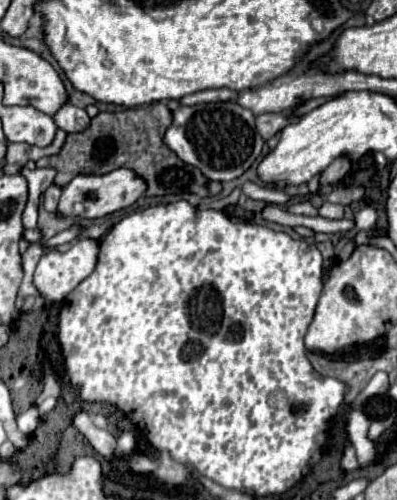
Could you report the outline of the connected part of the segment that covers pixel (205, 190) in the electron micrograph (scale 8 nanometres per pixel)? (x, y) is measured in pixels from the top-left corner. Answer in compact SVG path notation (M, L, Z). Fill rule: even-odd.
M154 102L134 110L100 112L90 120L90 126L84 132L66 134L64 146L60 148L58 154L40 158L36 164L40 168L44 166L56 168L58 174L54 184L66 186L76 174L106 174L108 170L118 168L120 166L118 158L124 152L128 156L124 166L136 170L136 174L140 174L148 182L146 196L166 196L166 194L184 194L184 192L196 194L200 198L216 196L218 192L222 192L220 182L204 178L204 174L200 174L200 170L196 170L194 166L188 166L186 170L186 164L180 158L176 158L176 154L172 154L168 146L164 146L162 138L164 130L168 128L168 122L172 122L170 118L172 114L164 102Z

